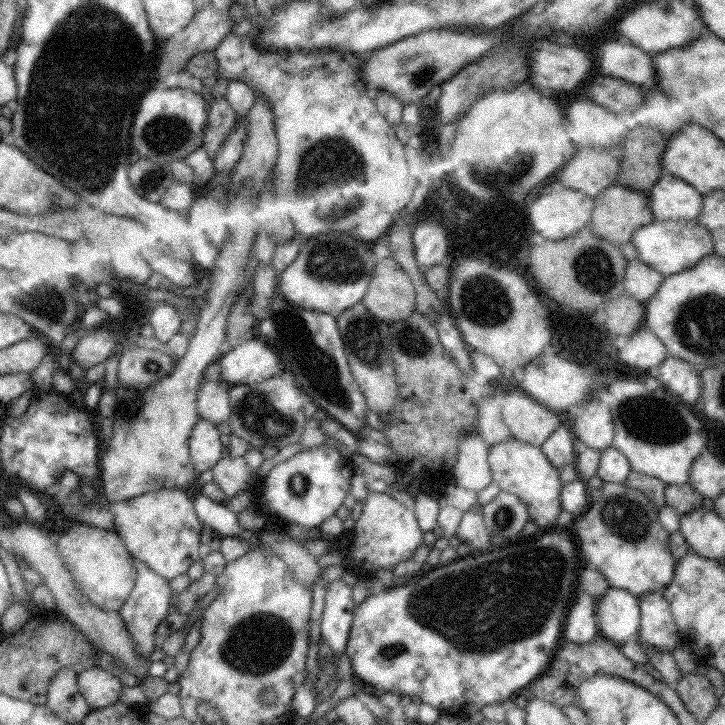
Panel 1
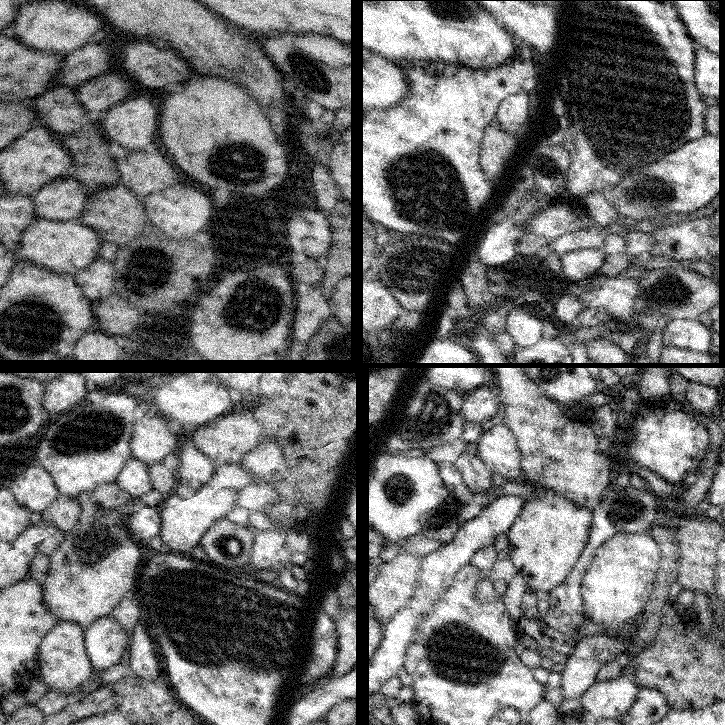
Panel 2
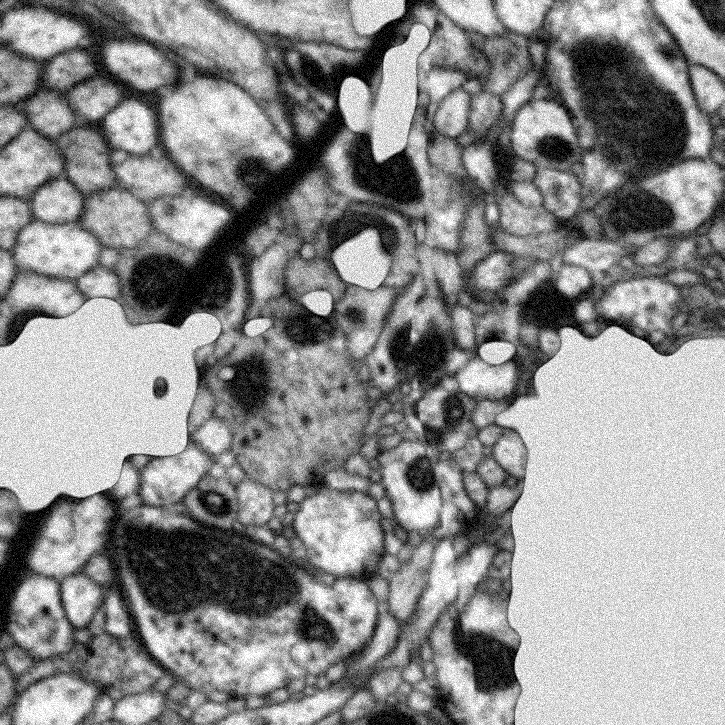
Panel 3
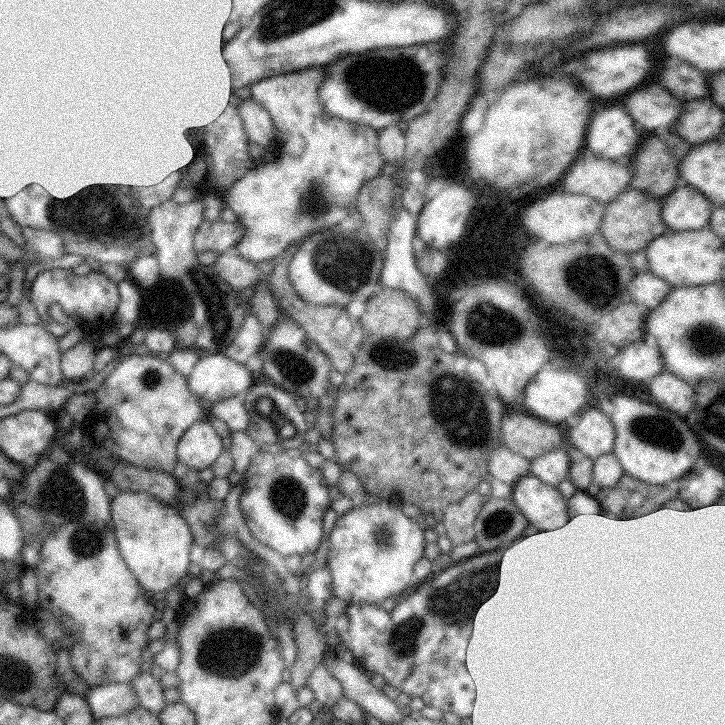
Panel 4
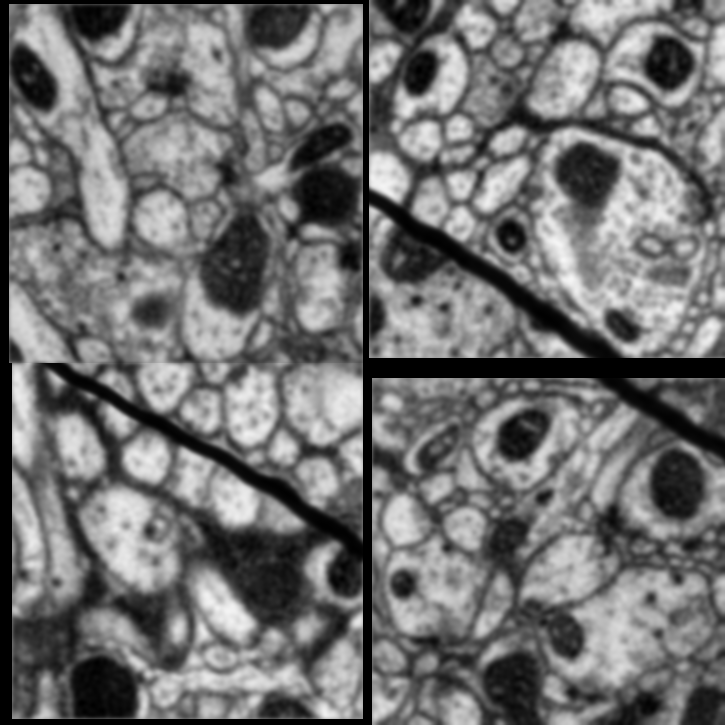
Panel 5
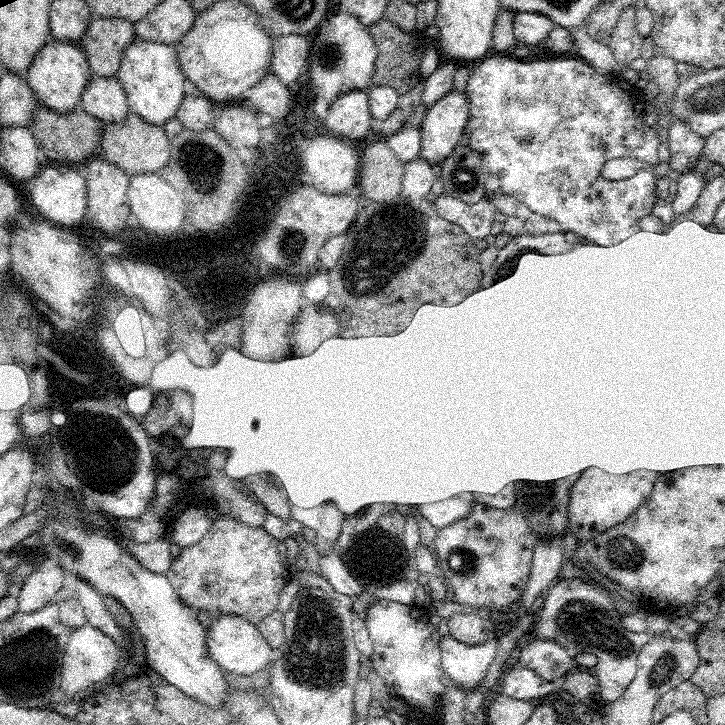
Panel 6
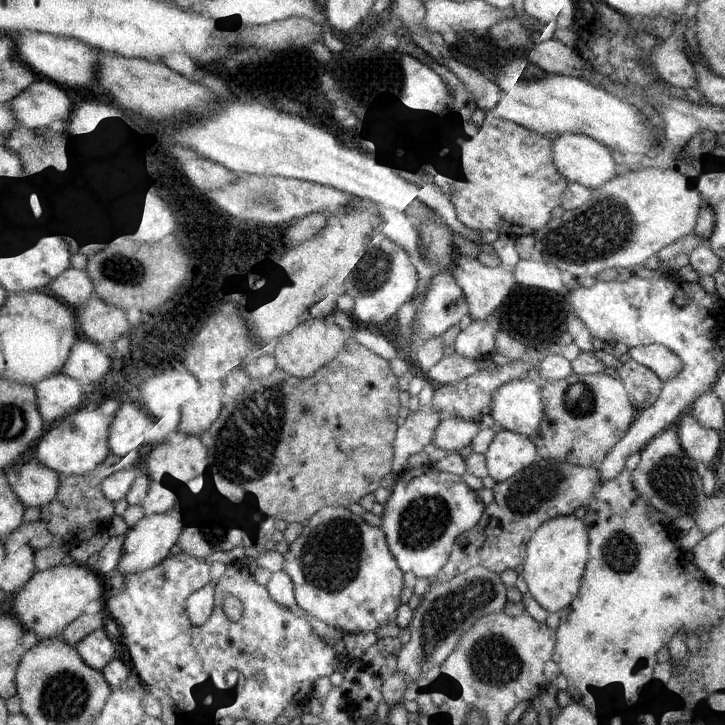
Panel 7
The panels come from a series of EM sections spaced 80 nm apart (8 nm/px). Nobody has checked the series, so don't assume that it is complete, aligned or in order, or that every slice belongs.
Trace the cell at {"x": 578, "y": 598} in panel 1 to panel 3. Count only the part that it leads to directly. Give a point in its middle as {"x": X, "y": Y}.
{"x": 117, "y": 624}

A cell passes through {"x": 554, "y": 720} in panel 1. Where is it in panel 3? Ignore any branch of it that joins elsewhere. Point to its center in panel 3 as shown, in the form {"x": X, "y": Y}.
{"x": 136, "y": 711}

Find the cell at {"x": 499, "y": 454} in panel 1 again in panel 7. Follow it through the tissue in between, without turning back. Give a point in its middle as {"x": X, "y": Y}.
{"x": 147, "y": 543}

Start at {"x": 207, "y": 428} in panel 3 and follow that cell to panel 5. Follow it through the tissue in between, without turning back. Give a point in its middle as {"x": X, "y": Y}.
{"x": 460, "y": 227}

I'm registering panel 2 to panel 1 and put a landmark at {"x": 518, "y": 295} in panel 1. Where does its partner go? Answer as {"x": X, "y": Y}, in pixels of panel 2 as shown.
{"x": 224, "y": 294}

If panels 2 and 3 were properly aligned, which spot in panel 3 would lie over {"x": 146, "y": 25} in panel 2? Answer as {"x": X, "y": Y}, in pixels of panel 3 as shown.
{"x": 148, "y": 24}

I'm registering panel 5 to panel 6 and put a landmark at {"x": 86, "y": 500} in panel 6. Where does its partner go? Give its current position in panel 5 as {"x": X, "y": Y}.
{"x": 70, "y": 40}

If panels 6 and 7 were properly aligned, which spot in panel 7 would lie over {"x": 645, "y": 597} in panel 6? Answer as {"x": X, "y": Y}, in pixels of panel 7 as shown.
{"x": 670, "y": 555}

